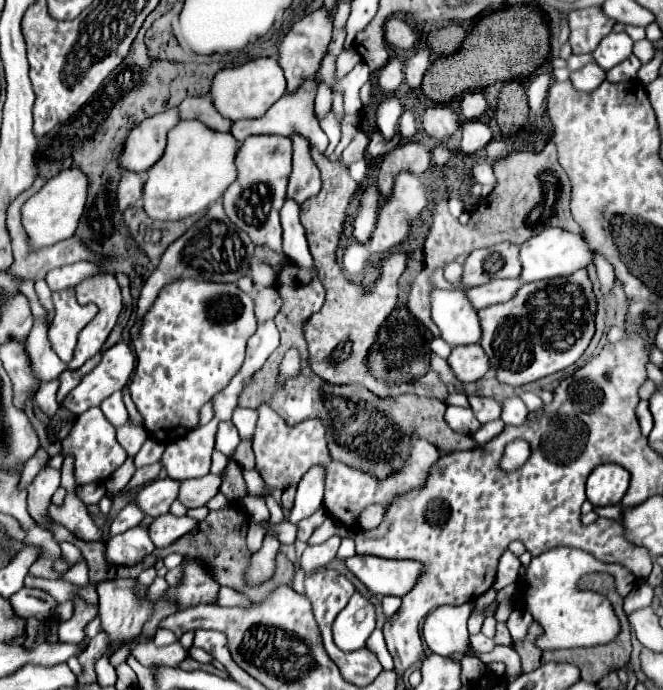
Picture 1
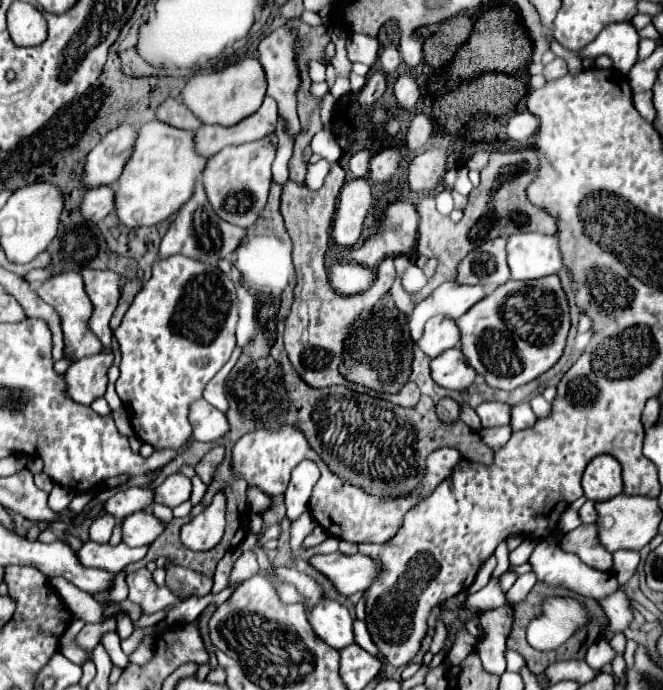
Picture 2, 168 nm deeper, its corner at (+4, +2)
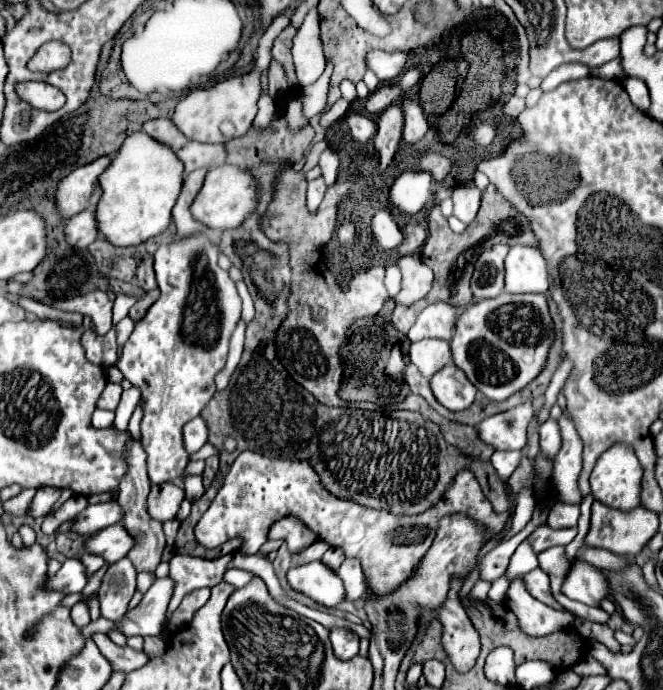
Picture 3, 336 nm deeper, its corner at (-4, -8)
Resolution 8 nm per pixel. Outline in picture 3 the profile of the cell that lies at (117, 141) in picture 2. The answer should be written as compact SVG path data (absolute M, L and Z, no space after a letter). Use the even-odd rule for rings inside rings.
M101 156L87 166L73 170L63 182L59 182L57 208L63 218L71 218L83 210L93 210L101 200L99 176L109 168L111 156Z

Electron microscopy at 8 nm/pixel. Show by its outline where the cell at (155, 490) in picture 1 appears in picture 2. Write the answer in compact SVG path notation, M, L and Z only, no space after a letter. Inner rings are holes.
M123 488L117 490L109 500L103 502L103 512L117 516L117 520L129 516L131 512L139 512L153 506L153 492L147 488Z

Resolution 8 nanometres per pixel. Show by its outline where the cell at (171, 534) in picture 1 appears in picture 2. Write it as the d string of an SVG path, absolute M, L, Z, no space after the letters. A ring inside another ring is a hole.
M133 512L121 522L123 540L129 546L149 546L163 532L165 524L159 522L151 512Z

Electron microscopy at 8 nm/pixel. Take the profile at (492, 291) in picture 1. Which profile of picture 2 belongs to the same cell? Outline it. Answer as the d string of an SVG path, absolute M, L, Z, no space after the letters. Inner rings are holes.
M443 282L409 314L407 322L409 322L411 338L413 340L421 338L423 324L427 322L427 318L441 314L456 320L467 312L467 308L471 308L471 304L481 300L485 294L487 294L487 288L483 286L459 286L455 282Z

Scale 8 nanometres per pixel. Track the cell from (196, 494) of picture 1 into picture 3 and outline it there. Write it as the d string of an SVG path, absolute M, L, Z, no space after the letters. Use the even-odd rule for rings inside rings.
M167 482L167 484L153 484L151 486L151 494L147 500L147 510L151 514L151 518L165 522L165 520L173 520L179 512L181 502L185 500L185 490Z

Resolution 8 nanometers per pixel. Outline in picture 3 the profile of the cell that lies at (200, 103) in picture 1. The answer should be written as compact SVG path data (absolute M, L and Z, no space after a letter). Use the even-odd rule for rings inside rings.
M169 118L149 120L149 122L145 122L143 130L145 130L147 134L155 136L155 140L159 140L159 142L163 142L163 144L169 144L169 146L175 148L175 150L181 150L181 148L189 142L189 138L187 138Z

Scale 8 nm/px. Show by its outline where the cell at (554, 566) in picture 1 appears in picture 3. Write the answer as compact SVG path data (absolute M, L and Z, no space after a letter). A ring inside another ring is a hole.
M577 558L571 570L565 574L561 594L589 606L599 606L601 600L609 596L607 584L609 580L605 578L603 572L599 572L599 568Z

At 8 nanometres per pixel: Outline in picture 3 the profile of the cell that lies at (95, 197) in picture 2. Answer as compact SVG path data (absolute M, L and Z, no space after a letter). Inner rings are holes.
M85 210L69 218L65 234L67 242L71 242L75 248L87 248L91 242L95 242L99 238L99 222L95 210Z

